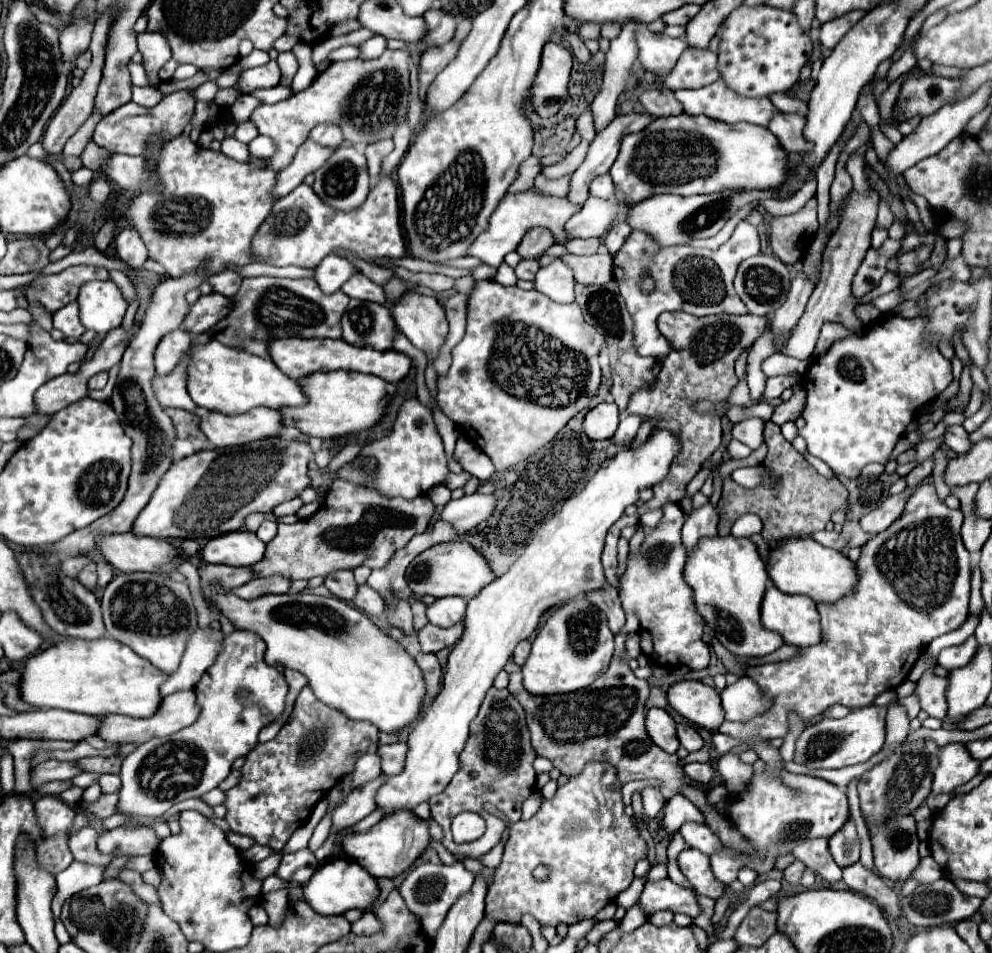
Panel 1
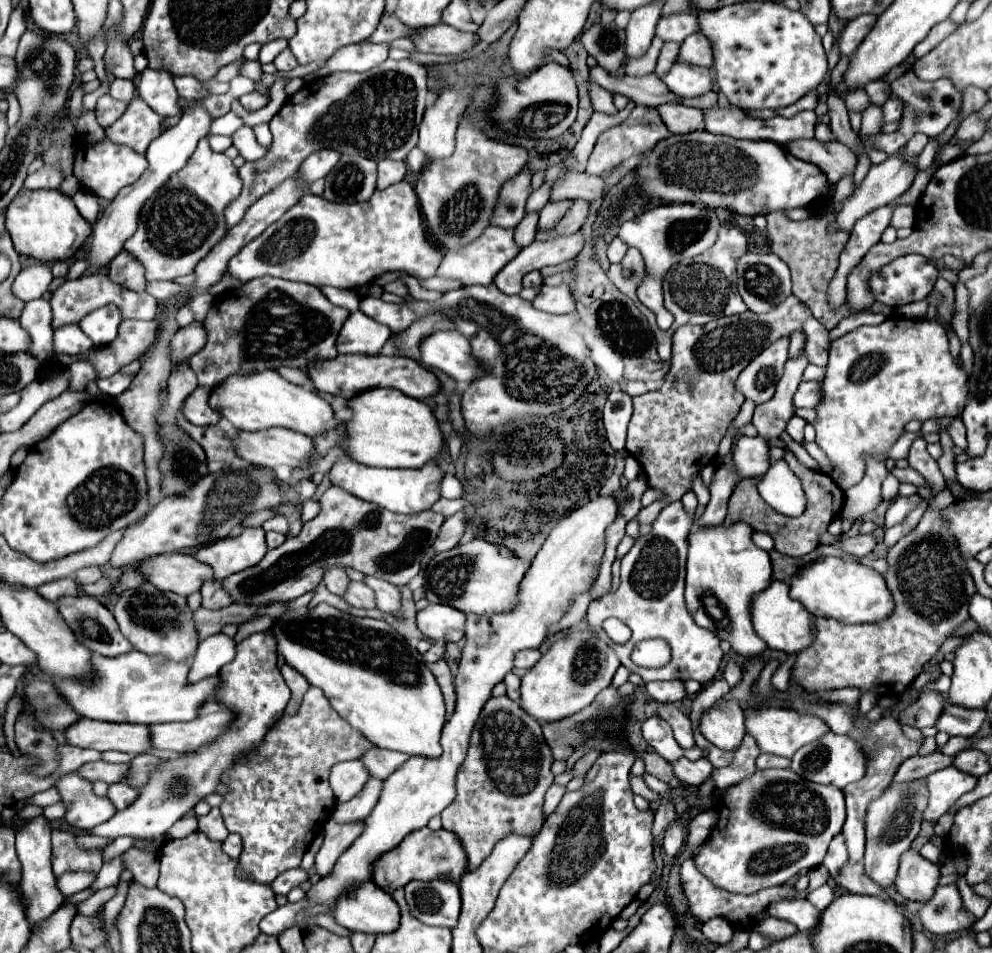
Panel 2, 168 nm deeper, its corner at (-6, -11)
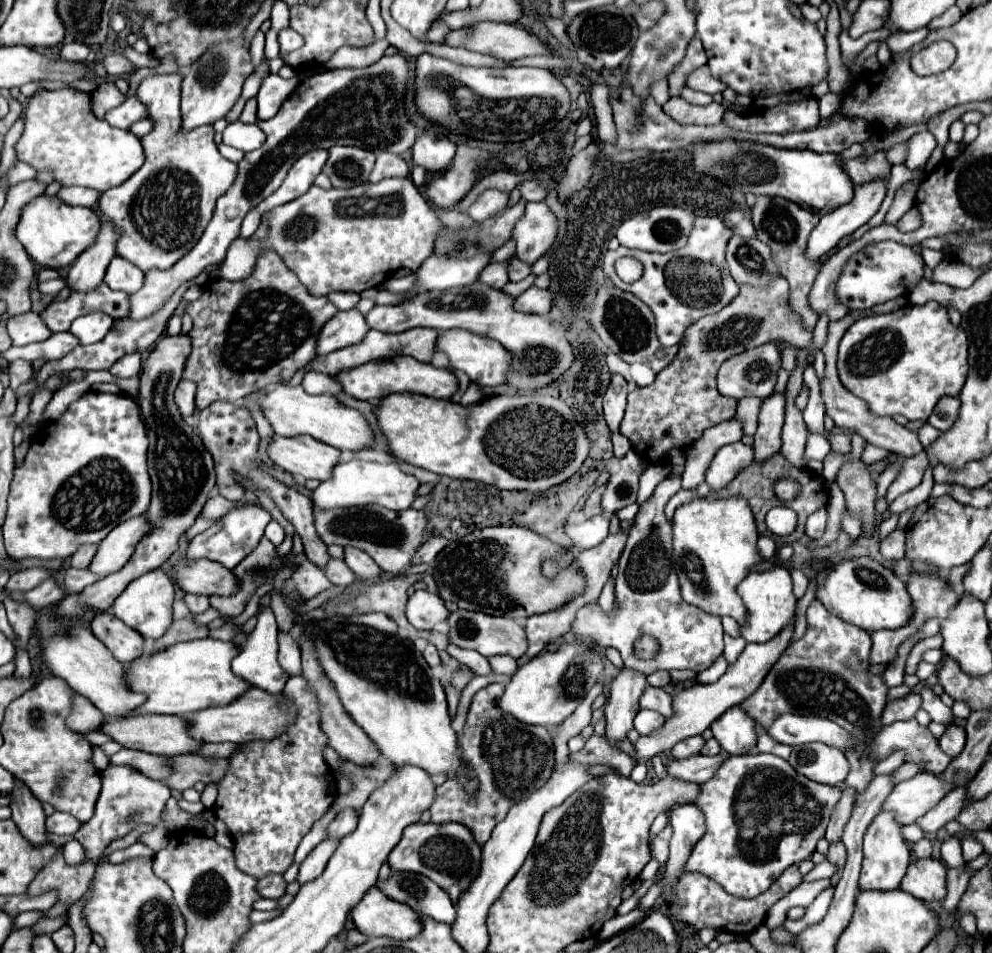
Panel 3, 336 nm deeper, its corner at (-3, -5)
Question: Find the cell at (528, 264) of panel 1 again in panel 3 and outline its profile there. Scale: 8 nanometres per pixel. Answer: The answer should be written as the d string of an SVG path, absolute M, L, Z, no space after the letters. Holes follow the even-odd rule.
M515 257L515 259L509 259L507 273L509 273L509 279L511 279L511 281L521 281L521 279L525 279L525 277L531 273L531 267L525 265L523 261L519 261L519 259Z

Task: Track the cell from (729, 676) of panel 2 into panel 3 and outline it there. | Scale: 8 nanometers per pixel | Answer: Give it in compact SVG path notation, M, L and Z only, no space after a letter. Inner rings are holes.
M725 633L725 657L727 657L727 661L733 663L741 655L741 651L745 649L745 645L747 643L745 643L743 637L731 637L731 635Z

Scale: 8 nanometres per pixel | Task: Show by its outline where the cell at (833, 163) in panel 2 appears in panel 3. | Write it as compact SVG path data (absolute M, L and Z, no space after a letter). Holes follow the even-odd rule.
M877 151L873 157L857 157L845 161L845 169L855 185L869 183L873 179L887 181L891 177L891 163L885 159L883 151Z

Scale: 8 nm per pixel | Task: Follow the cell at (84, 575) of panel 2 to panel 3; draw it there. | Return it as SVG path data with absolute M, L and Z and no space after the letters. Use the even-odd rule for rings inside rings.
M81 545L81 549L77 549L77 553L69 559L71 567L77 567L77 569L87 569L91 559L95 557L97 553L97 545Z

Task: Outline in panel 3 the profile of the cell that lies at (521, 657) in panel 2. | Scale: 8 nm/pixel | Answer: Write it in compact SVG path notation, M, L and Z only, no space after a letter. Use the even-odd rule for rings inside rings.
M453 609L449 613L447 625L449 625L449 643L463 647L463 649L475 649L485 657L511 655L519 659L527 649L527 637L525 637L523 627L517 621L509 621L507 617L489 617L485 613Z

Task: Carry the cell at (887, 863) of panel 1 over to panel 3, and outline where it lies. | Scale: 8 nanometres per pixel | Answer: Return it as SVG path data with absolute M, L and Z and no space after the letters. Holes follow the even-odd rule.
M919 859L909 865L901 889L921 901L941 901L945 897L947 867L937 859Z

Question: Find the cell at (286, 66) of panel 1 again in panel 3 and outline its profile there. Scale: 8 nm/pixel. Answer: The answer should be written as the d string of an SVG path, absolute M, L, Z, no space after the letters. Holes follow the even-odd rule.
M281 29L279 31L279 45L281 45L281 55L291 53L303 45L303 37L293 31L293 29Z

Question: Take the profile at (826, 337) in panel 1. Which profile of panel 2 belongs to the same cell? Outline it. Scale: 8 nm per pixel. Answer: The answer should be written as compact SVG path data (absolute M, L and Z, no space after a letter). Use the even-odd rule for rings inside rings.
M794 295L766 315L746 311L742 315L710 321L702 327L682 325L676 329L672 337L672 365L662 387L654 393L644 393L632 399L634 413L628 425L626 449L644 469L648 489L658 489L664 493L662 499L638 513L636 519L640 525L652 525L656 515L668 503L678 501L684 493L692 491L692 481L700 477L702 469L716 459L718 445L744 403L744 395L740 395L734 385L738 375L768 345L796 329L806 333L810 363L826 367L830 331L822 327L822 323L812 317L808 307L804 307L804 303L800 303L800 299Z

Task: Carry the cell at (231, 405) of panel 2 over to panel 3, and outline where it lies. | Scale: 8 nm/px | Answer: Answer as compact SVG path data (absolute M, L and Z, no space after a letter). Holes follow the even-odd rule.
M285 383L271 385L267 397L263 399L263 411L265 417L271 421L275 435L281 437L311 435L317 441L323 441L331 447L337 447L341 451L351 451L351 453L371 447L375 443L375 433L363 413L359 413L353 407L345 407L343 403L339 403L337 397L309 395L301 389L301 385L297 387L289 387Z

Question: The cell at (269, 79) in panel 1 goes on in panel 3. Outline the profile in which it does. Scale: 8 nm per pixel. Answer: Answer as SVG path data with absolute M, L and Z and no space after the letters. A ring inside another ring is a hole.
M249 99L245 103L245 109L243 109L239 121L243 121L243 123L255 123L257 121L257 101L255 99Z

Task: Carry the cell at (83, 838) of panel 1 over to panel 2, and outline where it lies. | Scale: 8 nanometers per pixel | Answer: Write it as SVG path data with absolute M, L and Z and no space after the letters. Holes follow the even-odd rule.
M68 871L58 879L58 887L66 897L70 897L82 889L88 889L94 881L96 881L94 871Z

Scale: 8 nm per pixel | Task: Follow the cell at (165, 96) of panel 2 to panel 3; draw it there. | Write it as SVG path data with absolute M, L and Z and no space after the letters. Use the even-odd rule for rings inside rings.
M153 75L141 81L137 89L137 99L147 107L147 119L153 121L153 131L141 139L145 149L143 167L133 173L123 185L105 191L99 199L99 211L113 221L113 227L119 233L117 255L137 265L141 271L151 267L169 269L183 255L187 255L199 241L207 223L211 221L215 201L233 185L237 177L237 165L225 159L215 143L213 125L197 127L188 133L181 133L181 75Z

